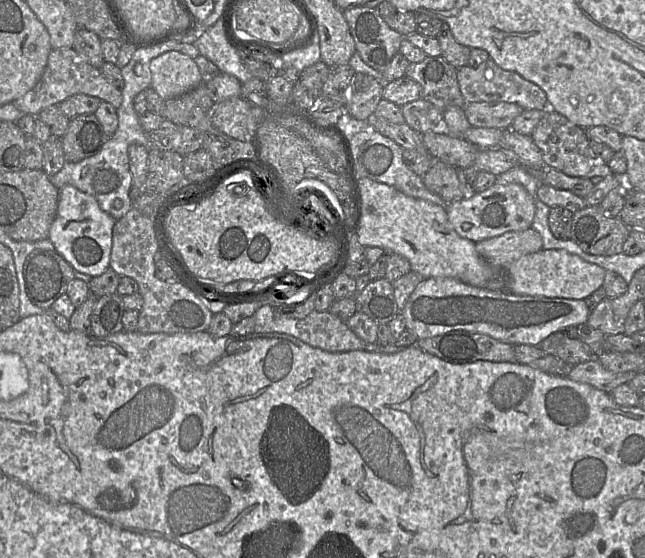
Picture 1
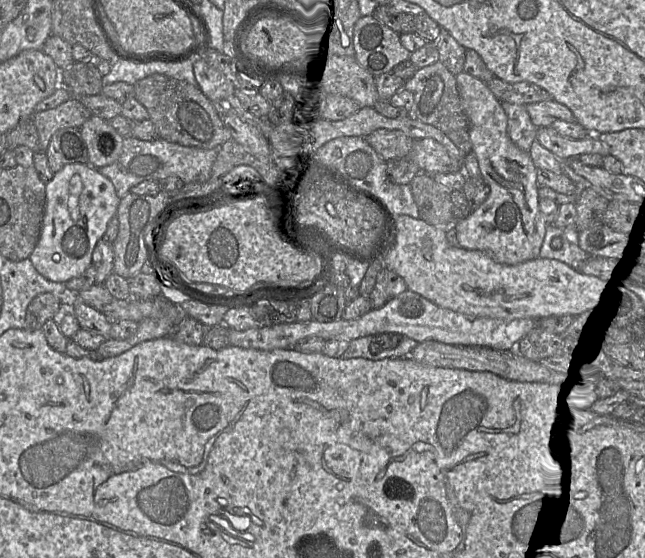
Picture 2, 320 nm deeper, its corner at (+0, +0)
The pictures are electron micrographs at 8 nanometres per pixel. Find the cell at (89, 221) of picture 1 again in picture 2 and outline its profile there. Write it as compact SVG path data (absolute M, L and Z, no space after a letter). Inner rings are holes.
M73 163L65 165L61 170L54 173L53 178L46 183L46 206L45 214L42 221L42 230L40 238L29 259L31 260L35 269L46 279L54 282L62 282L70 280L71 278L80 276L92 264L92 254L100 239L103 238L109 221L117 214L120 198L117 196L113 183L99 170L90 164Z

